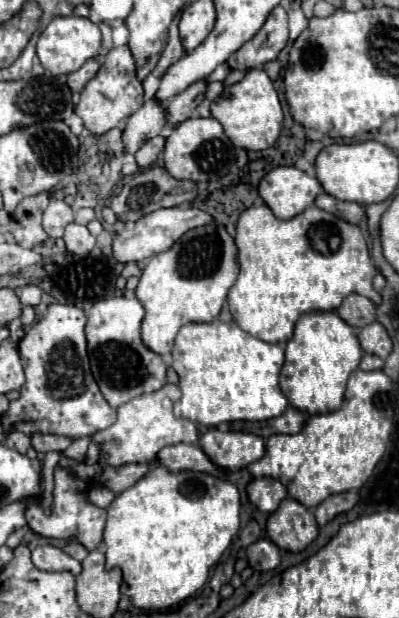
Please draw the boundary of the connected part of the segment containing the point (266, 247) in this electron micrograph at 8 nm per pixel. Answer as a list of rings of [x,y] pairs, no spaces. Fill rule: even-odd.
[[[266,205],[260,207],[250,207],[242,211],[238,223],[236,223],[236,247],[238,247],[238,263],[240,263],[240,273],[232,289],[228,291],[228,309],[236,323],[248,331],[252,337],[258,337],[260,341],[266,343],[286,343],[292,337],[292,329],[296,319],[302,313],[310,311],[334,311],[340,307],[342,299],[348,297],[350,293],[364,295],[376,303],[380,303],[380,293],[372,287],[372,279],[376,275],[376,267],[370,259],[366,239],[362,237],[362,231],[358,225],[348,225],[348,229],[340,231],[340,221],[318,209],[318,207],[308,207],[300,215],[280,221],[272,215],[272,211]],[[330,235],[336,235],[342,239],[342,245],[338,251],[330,251],[326,239]]]

